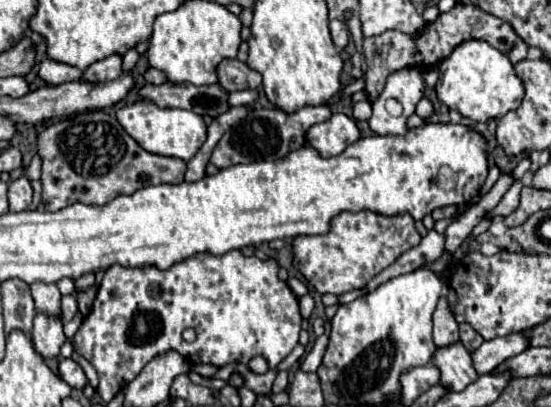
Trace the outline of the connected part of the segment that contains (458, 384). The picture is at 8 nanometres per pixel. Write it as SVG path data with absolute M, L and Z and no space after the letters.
M461 341L451 343L449 347L437 347L437 353L433 353L433 365L441 371L439 383L449 391L463 391L471 381L477 379L471 353Z

